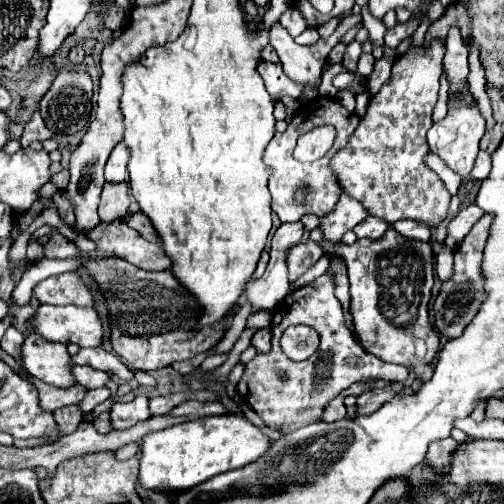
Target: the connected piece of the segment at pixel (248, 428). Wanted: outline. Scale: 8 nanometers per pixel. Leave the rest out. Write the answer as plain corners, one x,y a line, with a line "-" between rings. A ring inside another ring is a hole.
238,414
204,416
192,422
176,424
142,438
140,458
140,484
148,490
182,492
194,488
208,478
244,468
268,452
272,440
254,422

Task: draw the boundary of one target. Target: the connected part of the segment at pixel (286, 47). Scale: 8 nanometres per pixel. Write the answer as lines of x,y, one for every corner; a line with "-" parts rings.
361,14
345,18
340,22
328,40
318,40
314,46
300,46
294,38
280,26
274,24
270,30
270,44
280,56
284,74
304,86
318,88
322,80
322,66
328,52
340,42
348,30
362,21

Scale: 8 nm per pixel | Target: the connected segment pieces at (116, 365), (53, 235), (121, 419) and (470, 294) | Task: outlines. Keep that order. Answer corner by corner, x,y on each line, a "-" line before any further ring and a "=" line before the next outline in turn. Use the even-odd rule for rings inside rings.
82,348
72,360
74,360
74,364
88,364
96,370
112,372
120,380
130,380
133,376
133,373
128,370
128,366
124,362
120,362
120,358
116,354
106,352
104,348
=
50,232
48,244
44,246
44,256
46,258
72,258
74,256
74,248
78,248
72,240
68,240
66,236
62,236
60,232
=
138,394
132,402
116,402
110,410
110,424
116,430
122,428
130,428
140,420
150,418
150,410
148,410
148,398
144,394
=
484,214
472,230
464,236
462,244
454,250
454,272
448,280
442,282
442,290
432,306
432,320
434,326
440,334
446,338
458,338
464,328
474,320
480,304
484,302
484,274
480,274
480,264
482,264
482,250
488,242
488,232
492,226
492,214

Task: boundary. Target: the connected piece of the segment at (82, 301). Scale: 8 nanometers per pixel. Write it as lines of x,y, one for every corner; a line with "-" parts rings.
74,272
54,276
52,280
42,280
34,286
32,298
40,304
76,304
76,306
94,306
94,300
88,288
78,280

